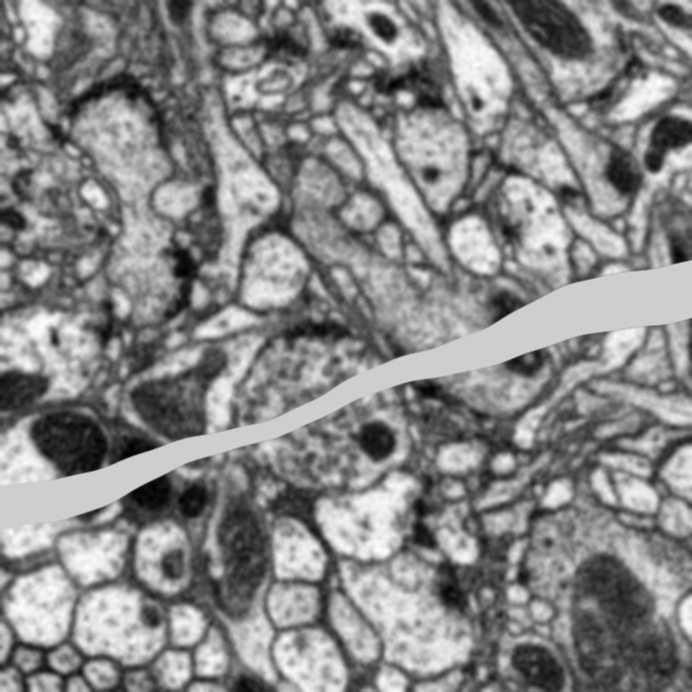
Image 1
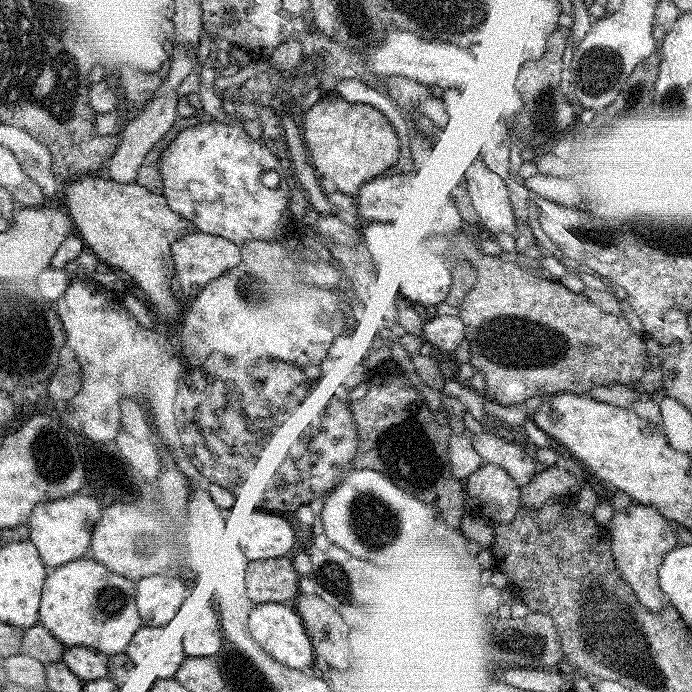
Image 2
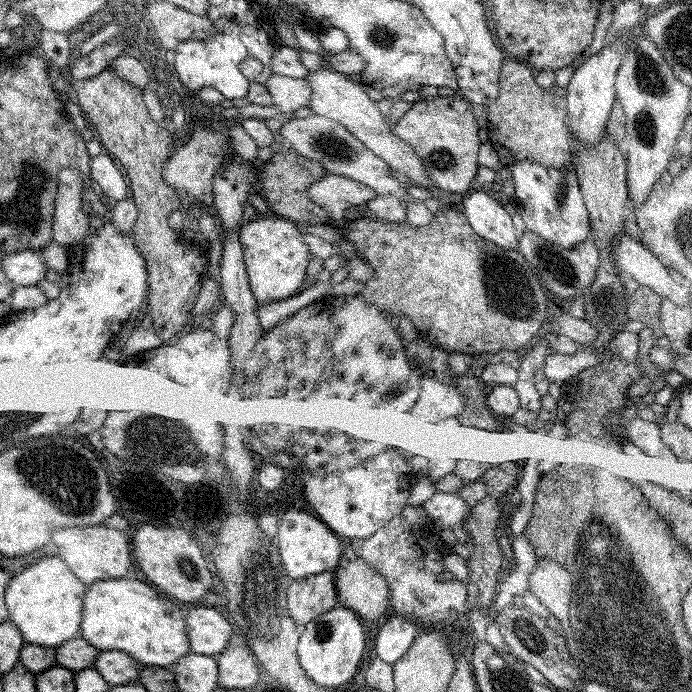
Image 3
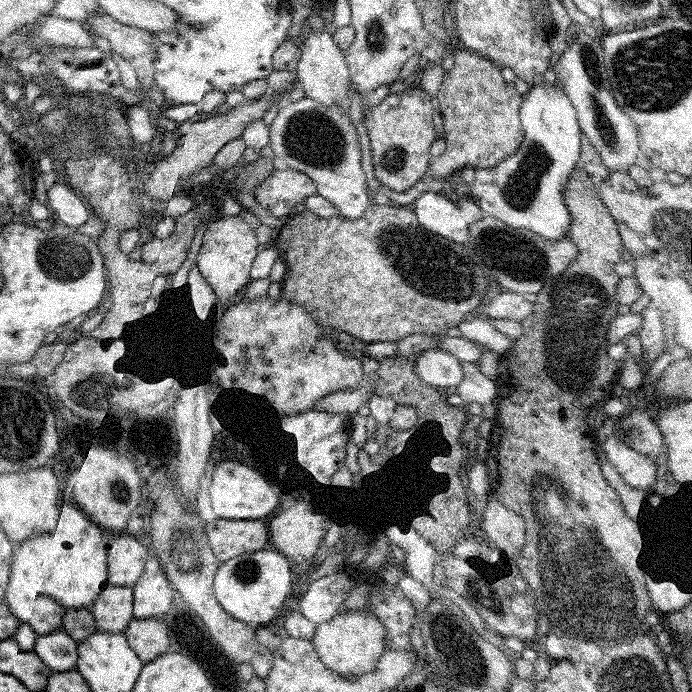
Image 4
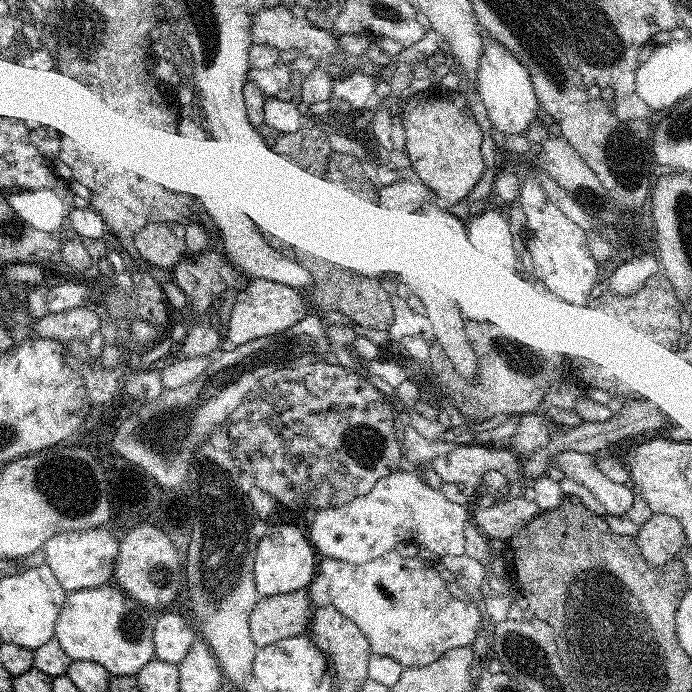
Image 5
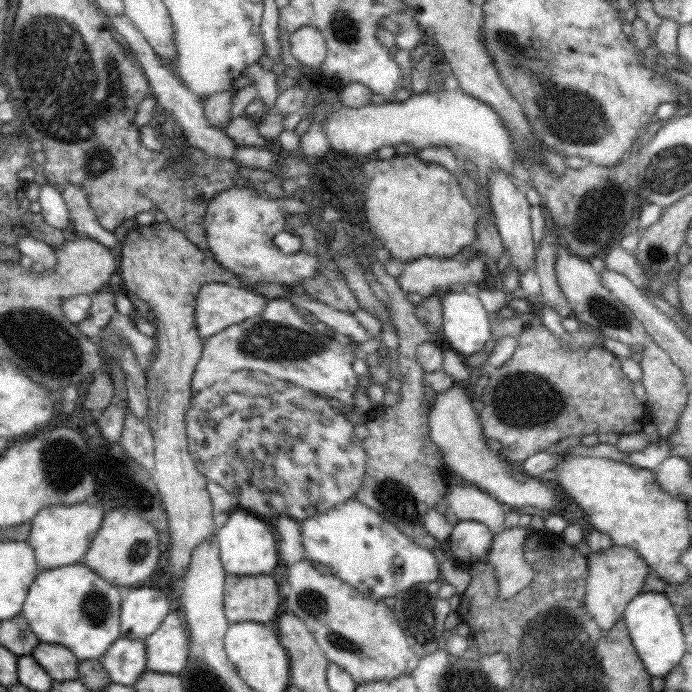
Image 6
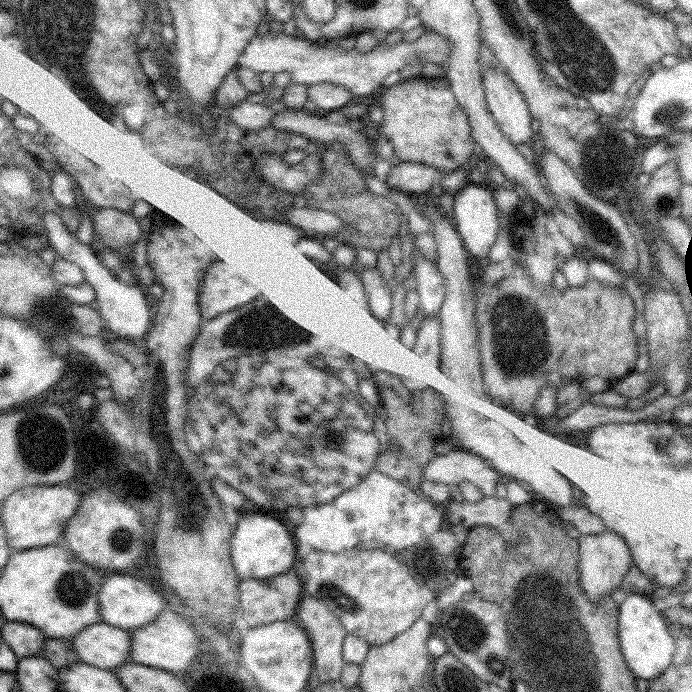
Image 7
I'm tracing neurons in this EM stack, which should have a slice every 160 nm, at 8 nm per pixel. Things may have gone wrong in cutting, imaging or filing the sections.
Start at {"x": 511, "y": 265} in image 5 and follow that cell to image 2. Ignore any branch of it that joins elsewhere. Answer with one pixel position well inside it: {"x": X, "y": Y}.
{"x": 421, "y": 278}

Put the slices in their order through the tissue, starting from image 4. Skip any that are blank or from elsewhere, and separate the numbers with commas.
4, 3, 1, 5, 7, 6, 2

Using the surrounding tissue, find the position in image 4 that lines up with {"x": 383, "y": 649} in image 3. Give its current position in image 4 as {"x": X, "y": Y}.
{"x": 313, "y": 603}

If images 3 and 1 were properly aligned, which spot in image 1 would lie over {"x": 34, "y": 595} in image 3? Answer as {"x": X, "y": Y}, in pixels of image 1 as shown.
{"x": 26, "y": 599}

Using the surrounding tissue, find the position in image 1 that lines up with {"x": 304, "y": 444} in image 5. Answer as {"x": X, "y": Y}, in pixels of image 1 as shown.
{"x": 311, "y": 440}

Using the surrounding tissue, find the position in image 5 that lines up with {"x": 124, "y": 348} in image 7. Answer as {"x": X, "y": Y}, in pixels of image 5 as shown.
{"x": 148, "y": 376}

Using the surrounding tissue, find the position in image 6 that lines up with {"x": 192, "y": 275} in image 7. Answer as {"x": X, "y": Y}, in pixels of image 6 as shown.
{"x": 184, "y": 300}

